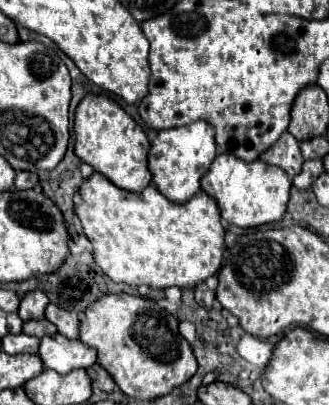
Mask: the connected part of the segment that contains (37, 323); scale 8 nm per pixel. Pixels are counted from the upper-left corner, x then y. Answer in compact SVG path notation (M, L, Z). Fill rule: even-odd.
M33 319L33 321L25 321L23 323L23 333L25 335L35 335L35 337L43 337L49 333L57 333L55 325L49 323L47 319Z

